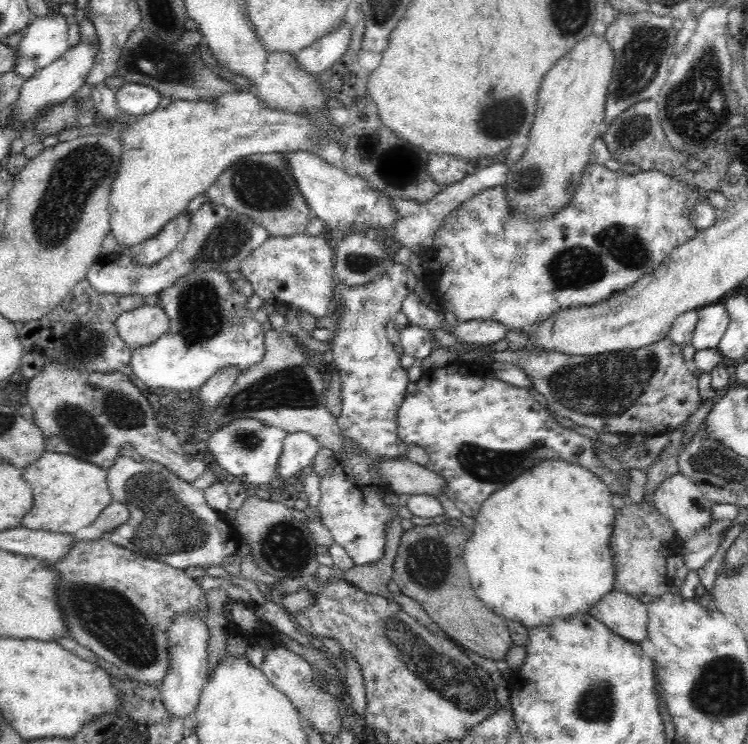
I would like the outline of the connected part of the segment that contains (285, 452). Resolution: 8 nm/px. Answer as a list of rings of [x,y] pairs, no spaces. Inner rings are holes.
[[[292,432],[283,440],[278,474],[283,479],[313,464],[321,444],[309,432]]]

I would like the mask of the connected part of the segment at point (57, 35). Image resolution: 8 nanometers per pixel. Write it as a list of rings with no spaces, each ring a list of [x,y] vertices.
[[[55,7],[46,16],[34,16],[16,49],[12,72],[28,80],[36,72],[65,56],[69,50],[69,19]]]

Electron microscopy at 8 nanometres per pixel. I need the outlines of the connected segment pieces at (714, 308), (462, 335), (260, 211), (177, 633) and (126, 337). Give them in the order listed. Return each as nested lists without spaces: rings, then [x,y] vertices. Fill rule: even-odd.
[[[721,303],[711,304],[698,310],[698,321],[691,338],[697,351],[716,349],[726,332],[730,315]]]
[[[488,319],[485,321],[461,321],[458,325],[454,325],[453,330],[453,335],[458,340],[470,342],[470,344],[488,346],[500,342],[500,340],[507,336],[510,328],[506,328],[495,320]]]
[[[283,153],[248,155],[238,158],[206,190],[206,198],[217,207],[233,208],[264,229],[270,237],[289,237],[306,233],[313,214]]]
[[[180,613],[175,616],[174,622],[169,626],[170,668],[159,687],[160,699],[164,703],[166,713],[172,718],[183,721],[191,714],[195,714],[200,702],[202,687],[207,681],[208,654],[207,640],[209,632],[206,623],[198,615]]]
[[[156,304],[124,312],[115,322],[116,333],[120,341],[130,349],[151,345],[169,329],[169,320],[165,307]]]

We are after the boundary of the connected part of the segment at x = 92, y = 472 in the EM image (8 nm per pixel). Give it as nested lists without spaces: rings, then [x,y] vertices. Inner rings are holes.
[[[44,451],[34,464],[26,467],[24,480],[32,487],[33,505],[21,526],[32,531],[74,535],[78,530],[92,526],[100,513],[112,503],[107,469],[70,454]]]

